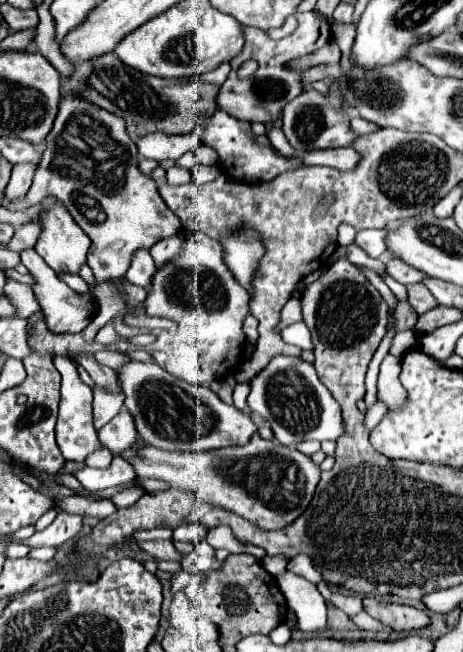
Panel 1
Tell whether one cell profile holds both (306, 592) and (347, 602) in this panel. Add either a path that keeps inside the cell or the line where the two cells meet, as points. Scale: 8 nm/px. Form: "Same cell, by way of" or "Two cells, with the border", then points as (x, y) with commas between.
Two cells, with the border (318, 588), (318, 590), (322, 593), (322, 596), (324, 596), (325, 601), (327, 601), (329, 604)

